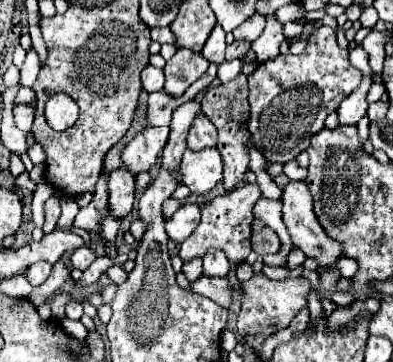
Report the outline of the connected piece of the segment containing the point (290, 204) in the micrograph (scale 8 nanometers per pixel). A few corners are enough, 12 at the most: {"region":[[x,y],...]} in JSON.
{"region":[[306,181],[284,187],[284,223],[306,257],[328,267],[342,245],[312,211]]}

